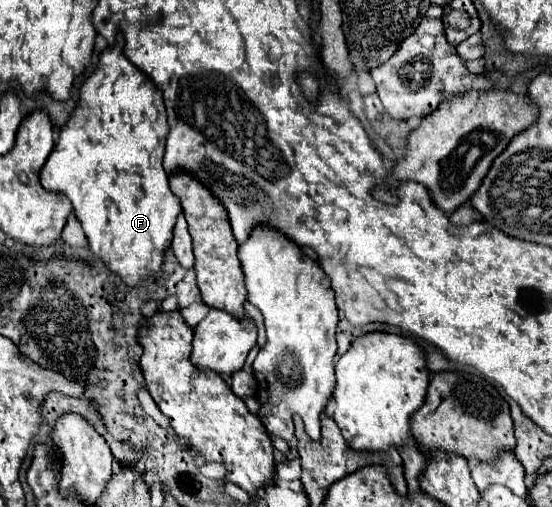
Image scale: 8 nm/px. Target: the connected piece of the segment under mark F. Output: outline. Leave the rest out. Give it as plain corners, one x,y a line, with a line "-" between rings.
118,37
112,47
100,53
96,69
80,85
78,105
60,129
58,141
40,171
40,181
44,189
64,193
70,199
88,237
90,251
118,273
124,283
138,285
148,275
162,271
162,253
172,239
172,229
182,207
170,191
168,175
162,167
168,135
162,91
124,57
122,49
124,41

